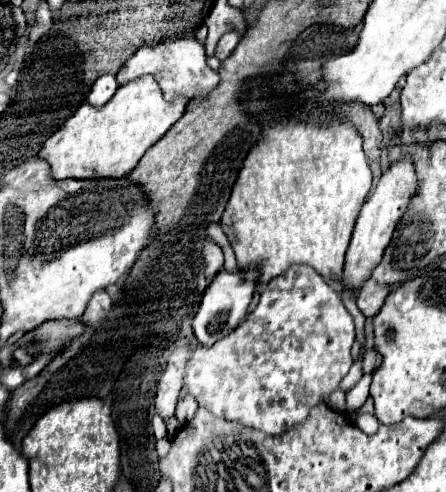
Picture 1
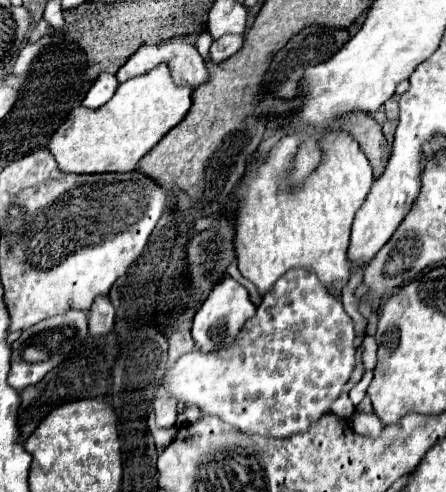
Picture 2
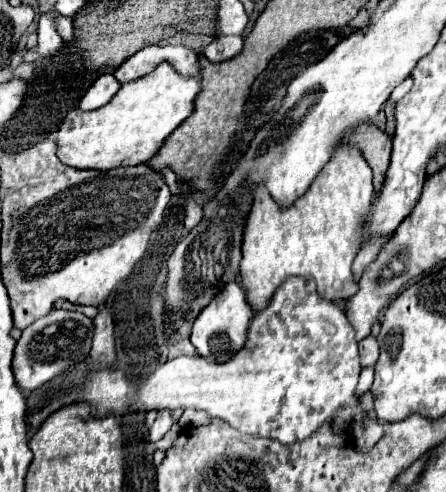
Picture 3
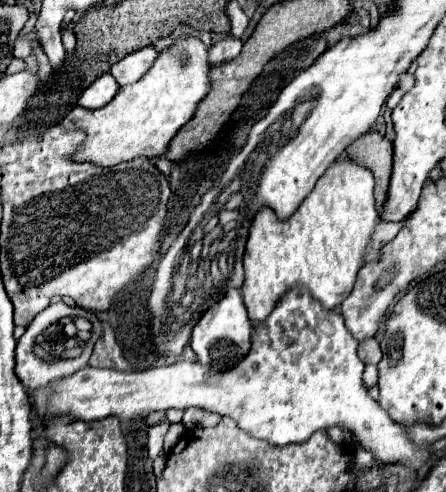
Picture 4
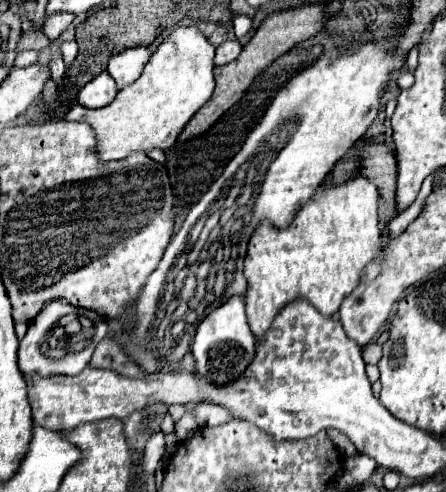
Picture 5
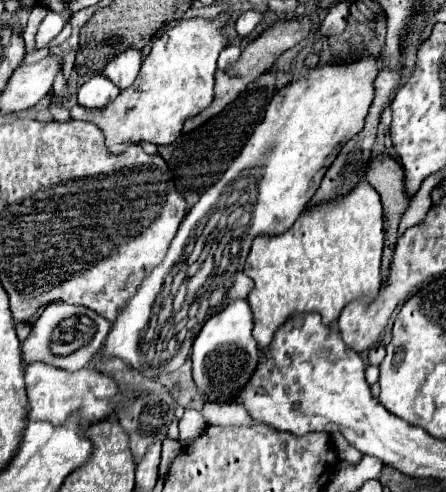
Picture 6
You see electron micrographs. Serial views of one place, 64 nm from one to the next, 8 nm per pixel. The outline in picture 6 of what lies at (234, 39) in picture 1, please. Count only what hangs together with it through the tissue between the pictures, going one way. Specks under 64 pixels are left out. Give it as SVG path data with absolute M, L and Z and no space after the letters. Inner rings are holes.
M228 44L228 46L220 52L220 56L218 56L218 68L220 68L220 70L226 70L228 66L232 66L232 64L240 58L240 54L242 54L242 50L240 50L238 46Z

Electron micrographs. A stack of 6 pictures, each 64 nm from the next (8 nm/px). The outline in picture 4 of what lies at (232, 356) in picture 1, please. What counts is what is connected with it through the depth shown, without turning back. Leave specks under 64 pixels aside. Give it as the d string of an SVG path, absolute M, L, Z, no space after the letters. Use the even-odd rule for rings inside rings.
M290 288L268 314L268 318L252 328L252 346L248 354L228 370L214 370L200 362L176 360L172 364L162 364L146 372L120 372L108 368L82 368L74 376L56 380L46 388L32 394L32 402L40 412L40 420L46 424L56 416L70 414L72 418L82 418L86 422L102 420L108 416L118 416L120 420L132 420L138 416L148 416L156 410L168 408L202 408L220 416L232 418L238 428L254 438L264 438L272 444L286 446L308 440L320 428L344 426L352 436L368 448L376 458L386 464L400 464L410 472L418 472L430 458L428 448L414 446L404 428L388 418L388 414L368 396L362 384L364 364L358 358L358 340L350 334L344 318L338 310L326 310L318 300L312 298L308 288Z

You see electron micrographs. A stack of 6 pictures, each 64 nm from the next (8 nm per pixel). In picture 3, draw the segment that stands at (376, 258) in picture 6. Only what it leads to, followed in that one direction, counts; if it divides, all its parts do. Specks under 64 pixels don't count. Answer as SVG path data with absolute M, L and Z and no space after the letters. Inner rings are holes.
M340 144L314 178L310 188L292 204L280 208L264 184L254 190L254 202L242 236L242 286L248 304L260 312L288 276L312 276L320 296L342 304L356 294L352 262L362 246L362 216L374 196L372 170L356 146Z

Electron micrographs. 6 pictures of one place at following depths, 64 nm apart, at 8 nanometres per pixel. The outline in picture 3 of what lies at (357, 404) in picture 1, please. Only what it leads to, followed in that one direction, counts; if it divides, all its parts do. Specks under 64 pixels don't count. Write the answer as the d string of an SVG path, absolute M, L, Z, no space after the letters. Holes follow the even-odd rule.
M362 368L362 374L360 374L360 380L358 380L358 390L356 390L356 394L362 396L362 394L372 386L372 380L374 380L374 368Z

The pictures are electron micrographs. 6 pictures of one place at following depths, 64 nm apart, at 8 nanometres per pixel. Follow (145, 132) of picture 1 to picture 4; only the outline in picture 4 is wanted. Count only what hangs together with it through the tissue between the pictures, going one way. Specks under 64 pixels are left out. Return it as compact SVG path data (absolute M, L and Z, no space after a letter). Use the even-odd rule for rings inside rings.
M182 38L178 40L174 46L166 48L160 58L156 60L156 64L152 66L150 72L146 72L136 84L130 86L122 86L118 90L118 94L104 106L98 110L84 110L80 106L72 108L72 112L62 120L62 126L66 130L82 130L86 134L84 142L70 154L70 160L76 162L90 162L90 164L98 164L100 168L110 168L116 166L120 162L128 162L134 158L156 158L162 156L168 148L168 142L174 138L174 134L194 116L198 102L208 94L210 88L210 80L208 80L208 60L206 60L208 48L202 46L202 42L198 38ZM186 54L188 56L188 64L182 66L180 64L180 56Z

